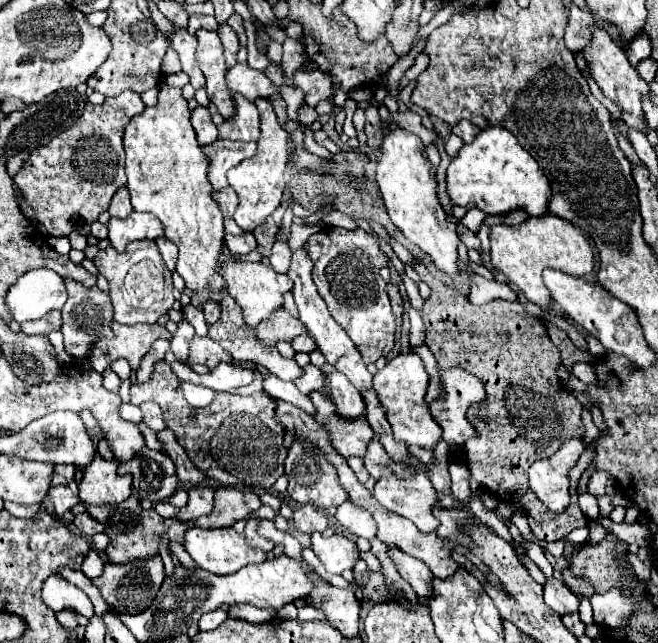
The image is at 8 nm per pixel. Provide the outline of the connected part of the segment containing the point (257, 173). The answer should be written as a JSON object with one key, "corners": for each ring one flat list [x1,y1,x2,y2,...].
{"corners":[[256,99,254,103,260,111,260,125,262,125,258,153,252,159,246,159,244,163,240,163,232,171,228,171,228,183,238,193,238,207,234,211,234,221,238,223,238,227,242,231,254,231,282,203,282,195,284,195,284,187,286,187,286,169,290,163,288,133,276,121,272,103,266,99]]}

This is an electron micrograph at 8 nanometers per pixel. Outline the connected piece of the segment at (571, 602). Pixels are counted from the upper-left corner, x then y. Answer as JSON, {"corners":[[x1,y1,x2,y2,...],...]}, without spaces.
{"corners":[[553,577,548,578,546,585,544,585,544,599,560,615,578,613,580,600,576,595,572,595,572,591,562,581]]}

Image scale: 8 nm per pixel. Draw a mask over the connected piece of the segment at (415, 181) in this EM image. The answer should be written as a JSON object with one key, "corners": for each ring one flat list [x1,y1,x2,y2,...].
{"corners":[[394,127,384,137,382,157,378,159,376,183,384,197,390,221,404,233,404,237,420,247,422,253,430,255,436,269,452,277,460,271,458,265,458,233,456,225,448,219,438,199,438,181,432,163,424,157,424,145,418,135]]}

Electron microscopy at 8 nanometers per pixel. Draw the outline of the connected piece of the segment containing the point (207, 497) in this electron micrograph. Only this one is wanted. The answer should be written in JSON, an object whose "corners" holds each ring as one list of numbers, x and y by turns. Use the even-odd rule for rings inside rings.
{"corners":[[192,487,188,493,188,503,178,511,176,519,180,521,192,521,202,515,212,513,212,501,214,501,214,489,210,487]]}

